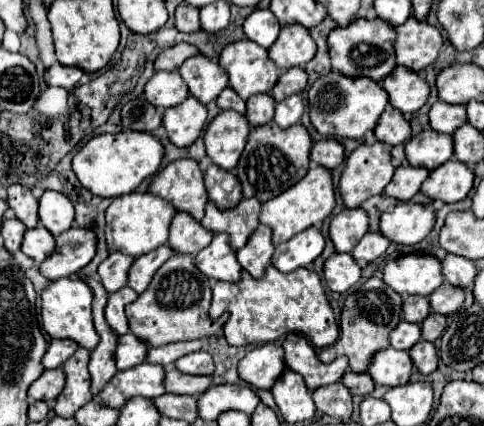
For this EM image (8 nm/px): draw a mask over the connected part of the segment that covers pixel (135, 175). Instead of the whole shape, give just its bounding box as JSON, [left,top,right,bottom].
[73,130,163,198]

